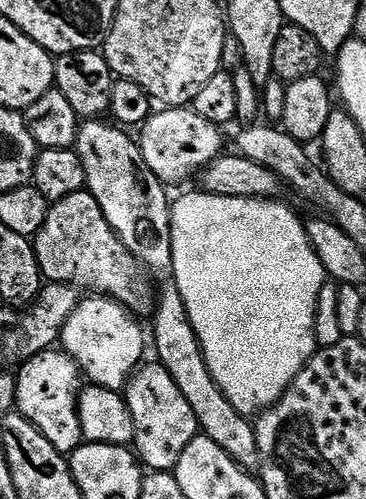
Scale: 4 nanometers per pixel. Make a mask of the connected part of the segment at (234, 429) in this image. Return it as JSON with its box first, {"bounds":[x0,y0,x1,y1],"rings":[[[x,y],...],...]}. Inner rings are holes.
{"bounds":[76,117,260,469],"rings":[[[94,117],[89,121],[83,122],[78,129],[76,150],[80,161],[84,165],[84,173],[86,174],[85,190],[89,191],[92,197],[96,197],[96,201],[108,221],[108,225],[116,232],[119,241],[129,249],[132,257],[138,259],[138,262],[142,264],[147,272],[153,275],[154,271],[156,306],[152,312],[152,318],[154,318],[152,347],[153,350],[154,347],[158,350],[158,355],[156,355],[157,362],[161,363],[164,369],[168,369],[172,381],[176,381],[176,386],[179,387],[180,393],[184,393],[184,398],[188,401],[188,405],[192,405],[192,413],[196,413],[196,421],[198,422],[201,434],[207,435],[212,441],[216,441],[216,445],[220,445],[220,449],[224,449],[224,453],[232,456],[237,461],[239,467],[243,469],[257,468],[260,463],[260,444],[255,424],[247,416],[243,415],[242,412],[237,411],[232,405],[232,401],[228,401],[228,397],[224,397],[224,393],[216,385],[216,381],[206,364],[206,358],[202,352],[202,343],[194,331],[194,326],[190,320],[190,313],[184,305],[182,294],[174,280],[174,272],[172,270],[174,258],[172,257],[172,237],[170,236],[170,209],[172,203],[169,198],[166,200],[167,188],[162,180],[154,176],[152,169],[148,169],[148,165],[142,156],[141,146],[135,140],[133,143],[126,136],[129,134],[121,126],[115,125],[110,121],[107,121],[107,123],[102,122],[106,121]]]}

